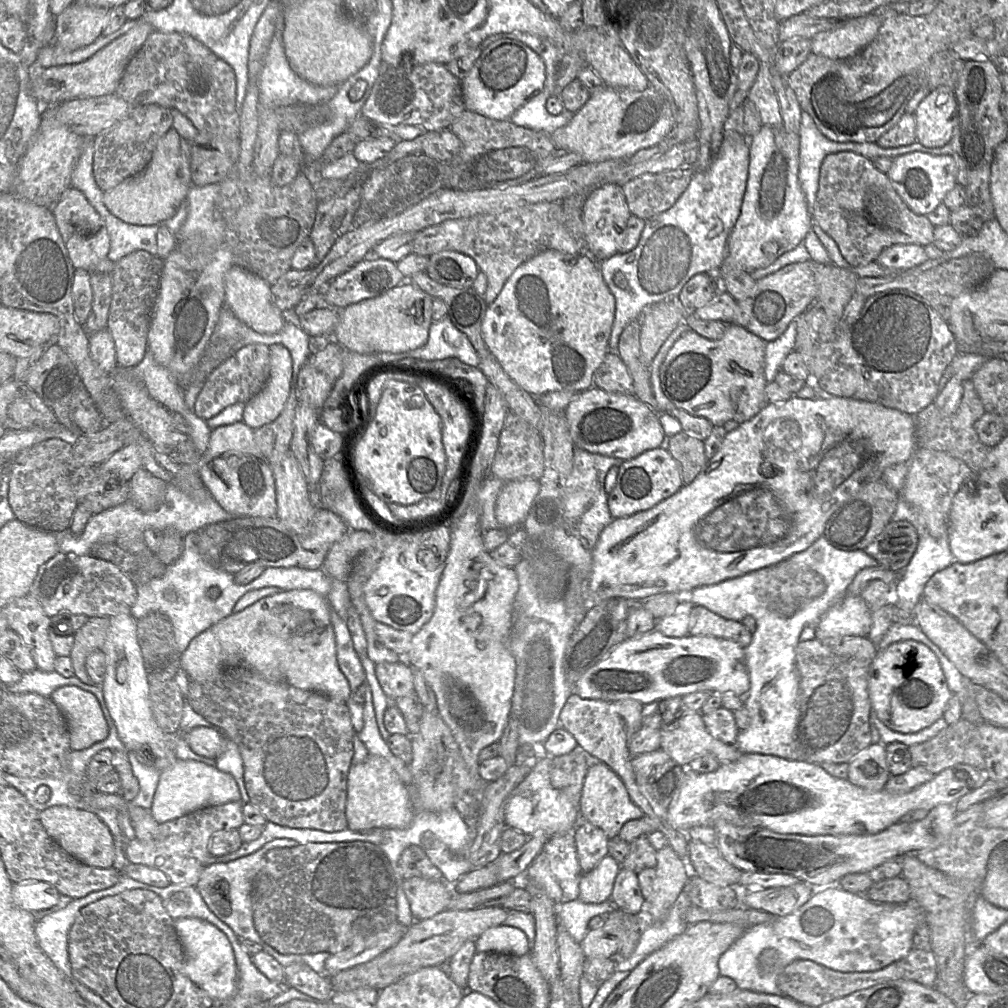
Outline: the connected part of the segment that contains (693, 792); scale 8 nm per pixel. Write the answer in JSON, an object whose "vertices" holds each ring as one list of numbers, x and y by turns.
{"vertices":[[742,753,740,758,734,762,724,763,719,768,710,773,695,773,690,772,687,768,687,773,681,790,677,799,674,799,669,808,667,809,666,822,672,825,674,828,687,832,695,826,713,826,713,824,719,819,725,819,738,826,753,826,763,827,770,829,774,832,781,834,801,834,801,835,870,835,876,834,890,825,900,821,901,817,907,812,916,809,931,810,939,804,955,804,956,801,969,791,980,787,984,781,988,779,986,770,977,770,971,765,957,764,947,769,944,769,940,773,934,775,934,777,928,782,916,787,915,789,901,794,894,794,888,792,885,787,879,791,871,791,852,784,848,779,840,779,830,775,826,772,820,764,802,761,802,760,788,760,774,755,758,754,758,753]]}

